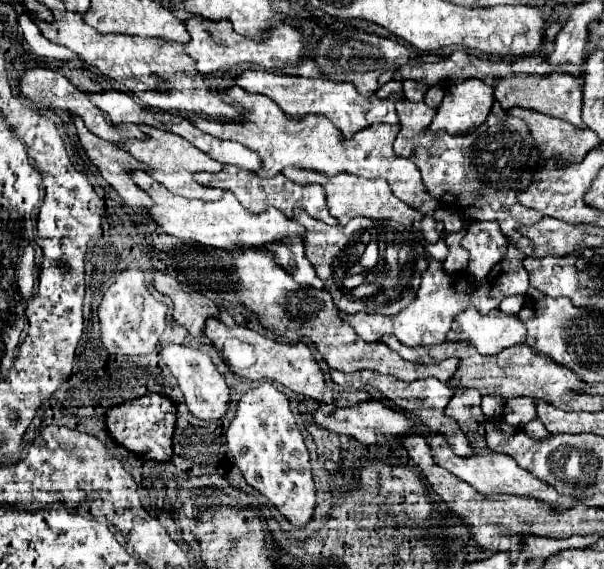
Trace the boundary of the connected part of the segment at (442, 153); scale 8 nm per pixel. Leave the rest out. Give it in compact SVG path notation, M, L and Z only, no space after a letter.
M408 99L398 101L400 133L394 141L394 151L400 157L410 159L422 173L426 191L444 207L458 213L466 223L472 221L498 221L504 237L516 243L518 251L526 257L532 255L530 239L518 231L522 225L532 225L542 215L524 205L502 205L512 203L512 195L518 193L520 185L534 183L534 169L530 163L540 159L540 149L534 145L534 137L528 125L516 117L510 117L498 101L494 101L488 119L472 133L448 135L446 131L432 133L430 123L436 111L426 103L414 103Z

